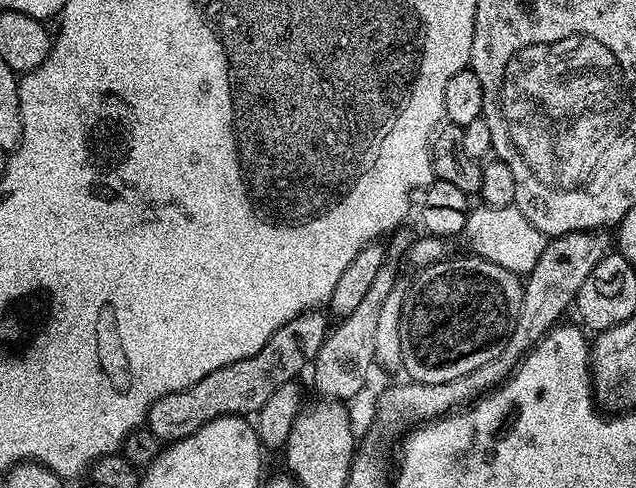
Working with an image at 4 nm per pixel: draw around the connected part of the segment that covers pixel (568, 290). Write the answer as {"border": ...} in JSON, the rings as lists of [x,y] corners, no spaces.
{"border":[[[609,230],[573,231],[567,235],[555,235],[549,240],[540,253],[540,261],[530,274],[525,276],[522,288],[522,304],[520,317],[516,321],[516,329],[508,341],[508,345],[488,365],[480,365],[472,373],[464,377],[456,377],[443,383],[416,383],[405,381],[390,387],[378,399],[378,423],[386,431],[398,431],[405,423],[429,421],[443,415],[449,415],[455,409],[469,404],[479,393],[485,393],[509,379],[510,372],[522,362],[542,336],[563,318],[566,306],[573,304],[580,293],[580,285],[588,278],[588,273],[596,269],[596,265],[611,250],[612,235]]]}

